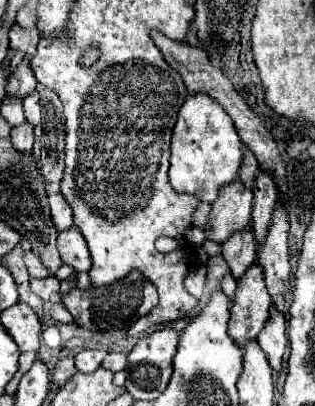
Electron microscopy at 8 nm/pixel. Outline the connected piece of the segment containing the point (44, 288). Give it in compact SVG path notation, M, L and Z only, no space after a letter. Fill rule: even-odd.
M46 277L46 279L30 279L30 291L36 293L40 299L60 303L62 297L58 293L60 281L56 277Z

